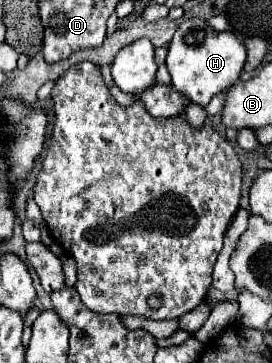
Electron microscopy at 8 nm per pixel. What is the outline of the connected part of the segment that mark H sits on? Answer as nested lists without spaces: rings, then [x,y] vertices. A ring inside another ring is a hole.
[[[190,18],[184,20],[170,46],[166,56],[166,66],[172,78],[172,88],[198,106],[206,106],[210,98],[218,92],[224,92],[230,84],[240,78],[242,66],[246,60],[246,48],[242,40],[232,32],[214,32],[206,20]]]

